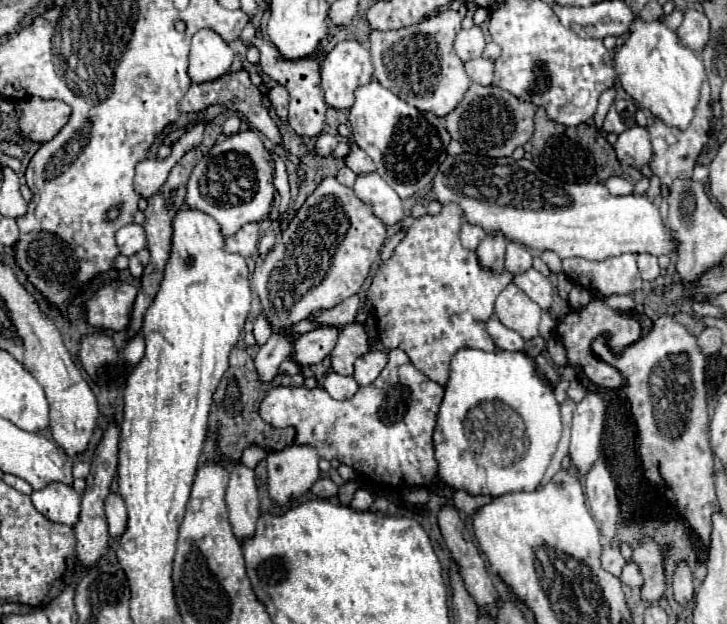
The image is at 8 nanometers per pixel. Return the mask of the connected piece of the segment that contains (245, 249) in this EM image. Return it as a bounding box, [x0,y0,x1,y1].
[224,222,260,258]

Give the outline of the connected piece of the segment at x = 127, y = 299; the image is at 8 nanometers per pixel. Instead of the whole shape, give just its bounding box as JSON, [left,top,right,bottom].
[86,280,136,330]

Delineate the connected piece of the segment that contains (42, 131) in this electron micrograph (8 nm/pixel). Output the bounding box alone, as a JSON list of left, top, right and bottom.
[16,98,70,144]

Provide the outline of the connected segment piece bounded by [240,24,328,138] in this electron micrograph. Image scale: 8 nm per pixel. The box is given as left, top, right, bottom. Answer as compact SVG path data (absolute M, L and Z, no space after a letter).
M248 24L240 36L242 42L246 44L254 44L260 50L260 64L264 74L268 74L270 78L274 78L278 84L286 86L288 94L290 94L290 126L294 128L296 134L300 136L318 136L324 128L324 114L326 114L326 102L322 96L322 88L320 88L320 62L312 60L312 58L302 58L302 60L284 60L278 50L266 42L264 38L256 36L256 28L252 24Z

